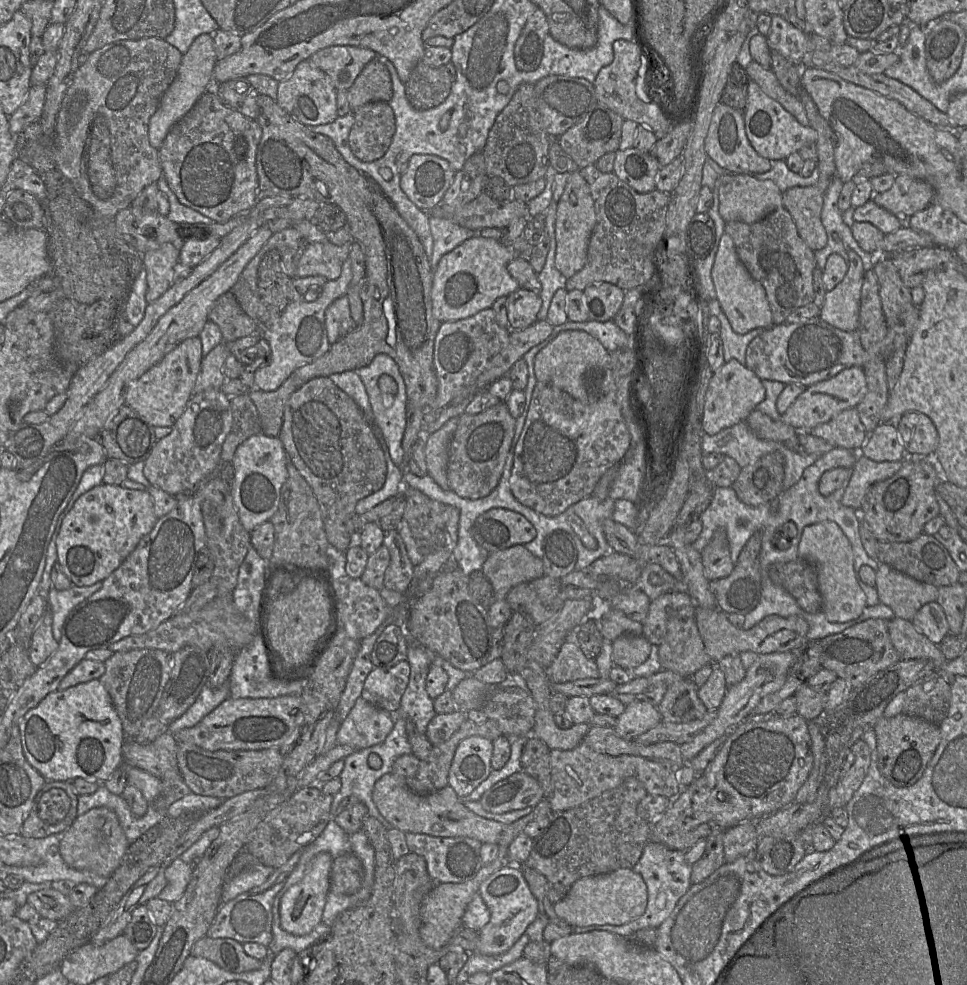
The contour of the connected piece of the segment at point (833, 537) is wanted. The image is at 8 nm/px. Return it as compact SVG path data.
M826 521L805 527L799 542L798 555L813 564L817 570L822 612L827 620L832 623L844 623L857 619L867 606L866 596L855 578L850 543L839 526Z

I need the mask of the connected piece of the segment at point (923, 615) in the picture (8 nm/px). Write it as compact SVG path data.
M937 602L923 605L911 623L919 633L937 646L950 633L943 608Z

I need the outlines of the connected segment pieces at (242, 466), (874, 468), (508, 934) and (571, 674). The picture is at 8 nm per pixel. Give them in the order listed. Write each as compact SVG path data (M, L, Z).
M258 433L238 446L232 460L235 470L232 495L239 520L248 532L270 521L278 510L281 489L288 478L287 461L288 455L278 437Z
M858 455L841 503L858 512L869 489L874 484L891 478L901 469L902 465L903 460L876 462L863 455Z
M510 864L491 874L479 887L478 893L490 911L489 922L478 932L476 952L499 955L508 951L539 914L537 899L532 894L522 870Z
M573 635L567 637L546 674L551 684L600 677L595 660L584 655Z

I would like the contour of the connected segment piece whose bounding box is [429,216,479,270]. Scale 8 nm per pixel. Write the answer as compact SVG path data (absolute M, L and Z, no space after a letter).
M430 216L429 223L433 238L433 255L429 262L433 270L443 255L465 240L479 235L479 231L464 228L446 218Z

